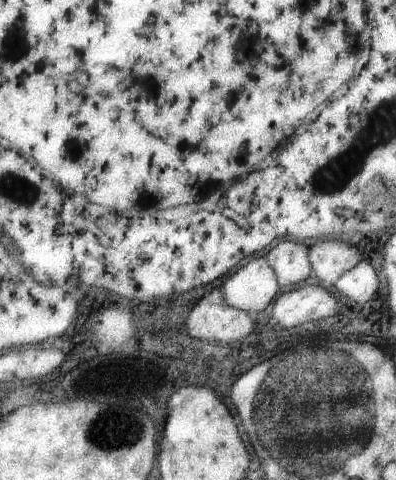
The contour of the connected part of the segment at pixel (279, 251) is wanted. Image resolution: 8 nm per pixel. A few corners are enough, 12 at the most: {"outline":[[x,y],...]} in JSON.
{"outline":[[281,242],[267,257],[285,286],[314,276],[312,250]]}

